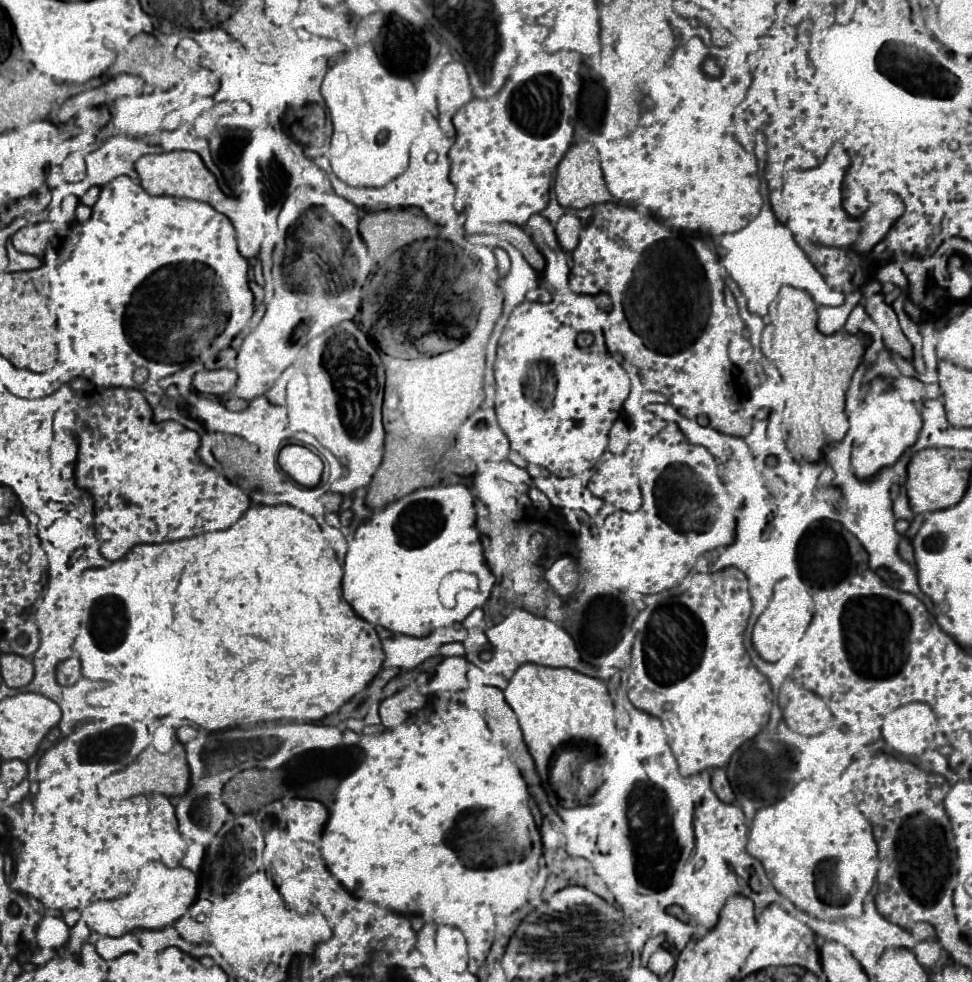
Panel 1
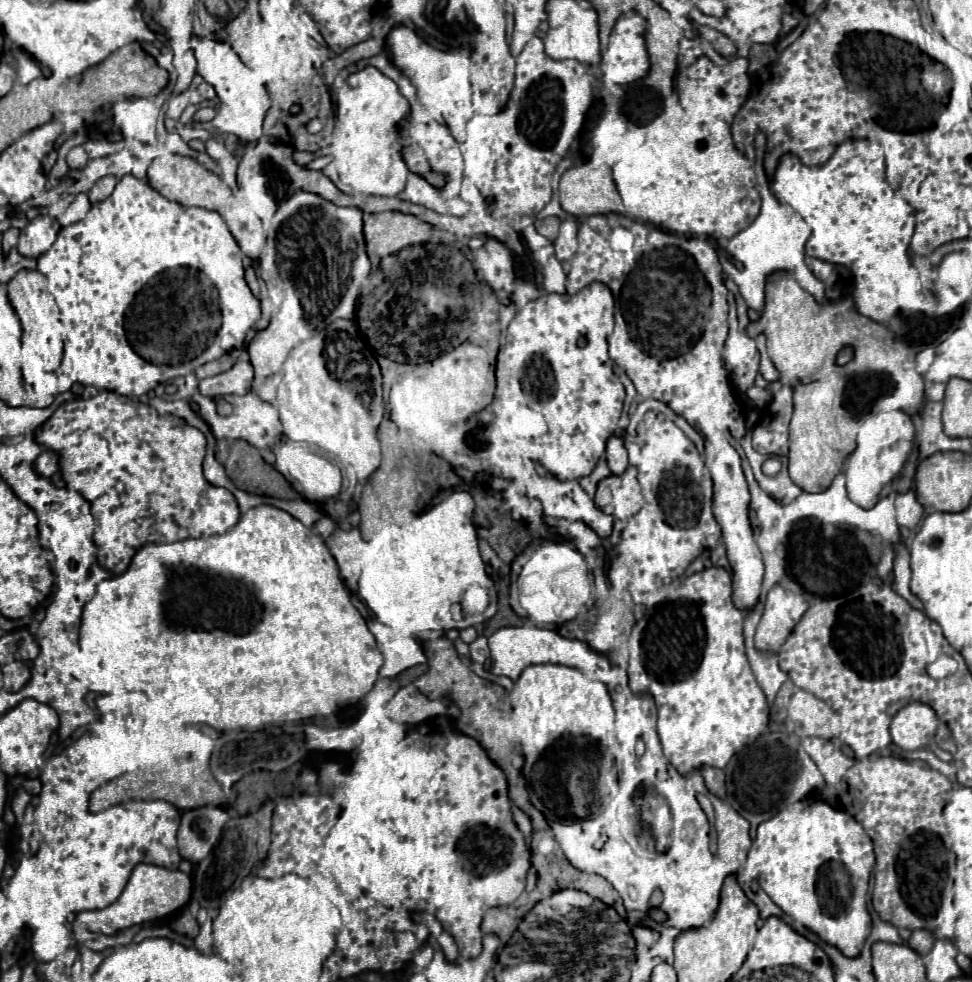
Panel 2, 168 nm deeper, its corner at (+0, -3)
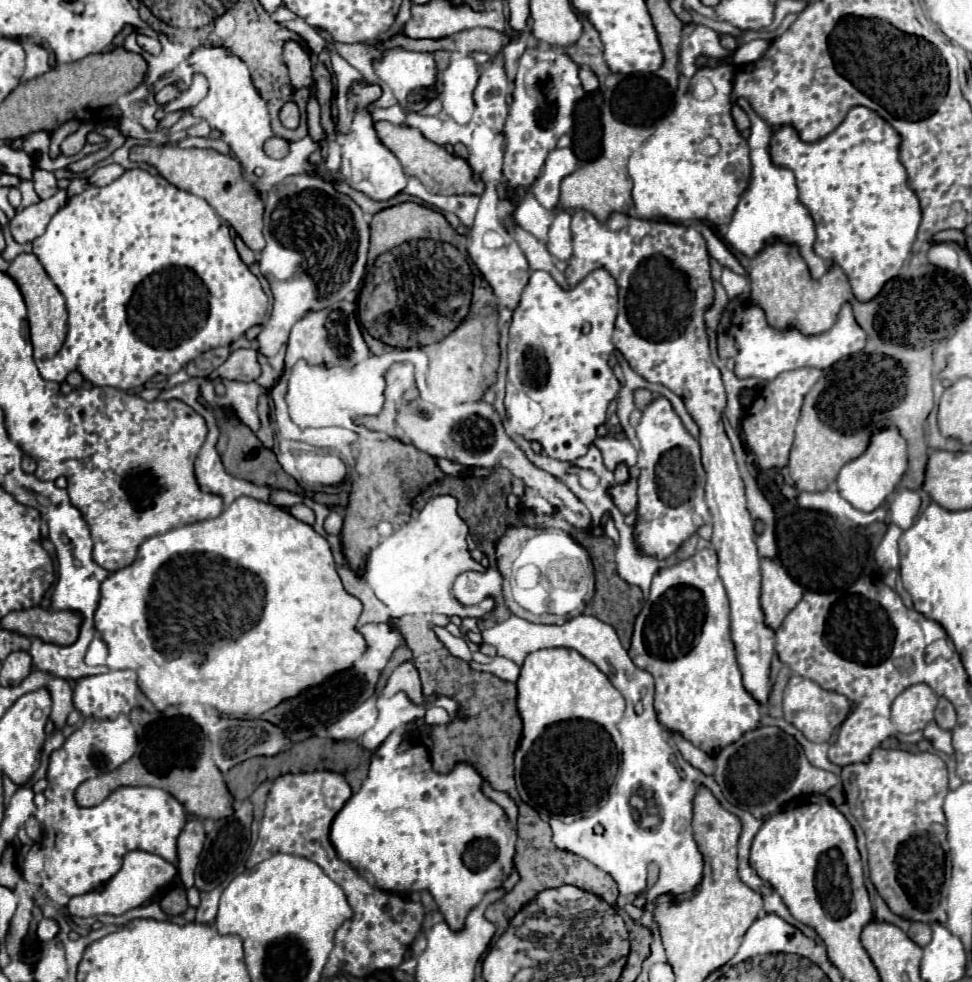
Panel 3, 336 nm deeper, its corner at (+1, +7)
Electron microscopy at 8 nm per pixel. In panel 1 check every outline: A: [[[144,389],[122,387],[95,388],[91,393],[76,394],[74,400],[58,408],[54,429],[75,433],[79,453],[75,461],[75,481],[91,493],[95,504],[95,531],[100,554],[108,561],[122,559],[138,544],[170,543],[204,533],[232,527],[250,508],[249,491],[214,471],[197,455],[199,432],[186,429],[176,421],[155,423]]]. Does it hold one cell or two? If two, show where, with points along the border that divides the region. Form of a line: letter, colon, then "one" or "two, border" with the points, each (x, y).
A: one

